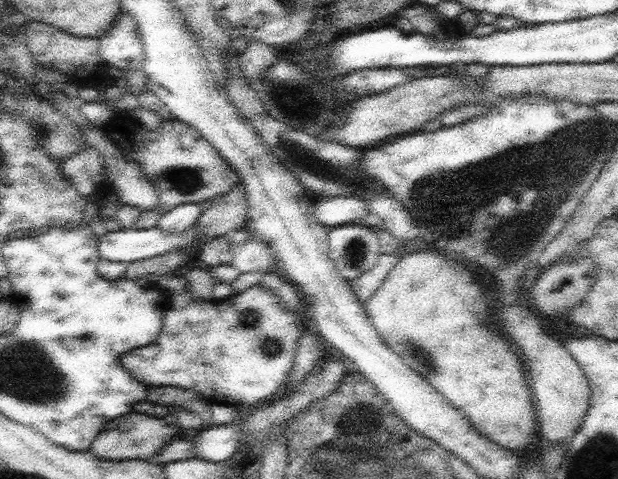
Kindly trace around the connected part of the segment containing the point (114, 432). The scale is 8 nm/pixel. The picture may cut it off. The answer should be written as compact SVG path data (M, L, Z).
M131 410L127 414L112 419L104 432L95 442L92 442L91 450L102 459L121 460L155 460L162 448L181 435L181 426L166 424L163 416L142 414Z

